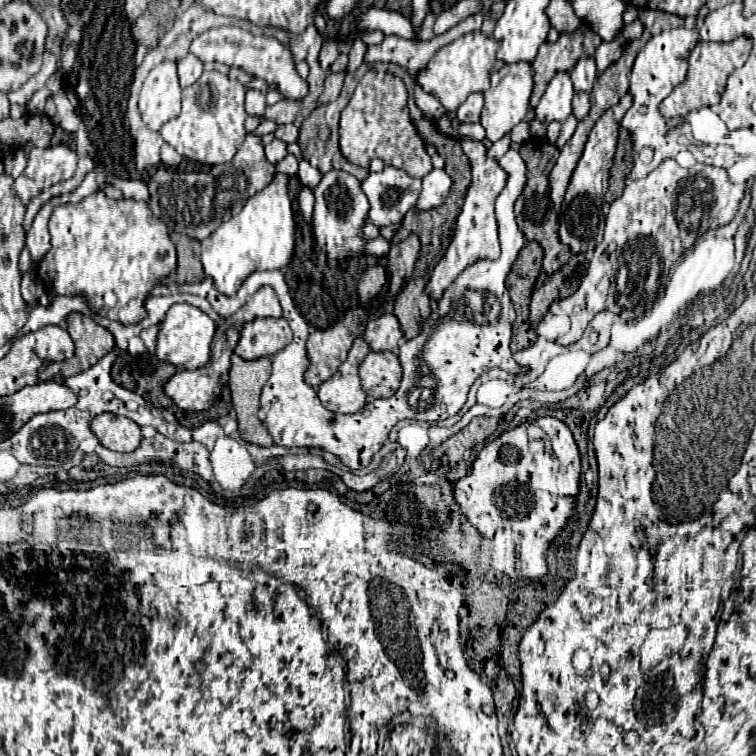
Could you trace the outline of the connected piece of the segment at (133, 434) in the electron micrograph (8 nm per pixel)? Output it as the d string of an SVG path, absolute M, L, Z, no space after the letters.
M102 413L90 423L92 433L98 437L100 445L110 451L134 451L140 445L140 427L126 417L114 413Z

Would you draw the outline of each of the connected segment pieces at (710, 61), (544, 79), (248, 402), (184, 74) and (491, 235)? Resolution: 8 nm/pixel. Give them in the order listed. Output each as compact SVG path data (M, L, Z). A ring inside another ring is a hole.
M742 35L730 43L698 43L690 55L688 55L688 75L686 75L686 81L682 81L660 105L660 113L664 117L686 117L690 111L694 109L700 109L700 107L710 107L710 105L716 105L724 93L724 85L726 85L726 79L728 75L736 69L736 67L742 67L750 55L750 49L752 49L752 39L748 35Z
M580 25L574 33L562 33L556 43L544 43L532 63L534 67L534 91L530 97L530 107L536 109L548 81L554 77L558 71L570 71L576 61L586 55L586 45L584 39L590 37L590 45L600 45L602 39L596 37L596 33L588 25ZM582 29L582 33L578 31Z
M232 355L232 367L230 367L228 387L230 387L230 395L232 395L232 407L234 407L236 415L238 415L238 431L240 431L240 437L246 443L254 443L254 445L260 445L260 447L272 447L272 437L262 427L260 419L256 419L256 413L260 409L260 389L268 381L270 369L272 369L272 363L270 363L268 357L246 361L246 359L238 357L238 355Z
M186 55L180 63L178 63L178 79L180 79L180 87L188 87L194 81L198 81L198 77L202 75L202 61L194 55Z
M462 141L462 149L466 153L466 157L470 159L470 167L472 167L472 183L466 191L466 199L462 205L460 215L456 217L456 227L452 231L452 239L450 245L446 249L446 253L442 255L442 259L436 263L432 277L426 285L426 291L432 299L440 299L442 293L446 291L446 287L472 263L476 263L478 259L496 259L500 255L500 243L498 243L498 225L496 225L496 217L494 217L494 199L498 197L498 193L502 191L508 175L506 171L496 163L496 159L488 159L486 157L486 147L480 141Z

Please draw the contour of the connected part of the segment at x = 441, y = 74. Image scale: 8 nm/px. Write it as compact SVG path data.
M480 31L466 33L452 41L450 45L444 45L442 49L436 51L428 65L418 71L418 83L426 93L434 95L444 105L446 113L454 113L470 93L484 91L488 87L490 69L496 61L496 51L498 43L494 39L484 37Z

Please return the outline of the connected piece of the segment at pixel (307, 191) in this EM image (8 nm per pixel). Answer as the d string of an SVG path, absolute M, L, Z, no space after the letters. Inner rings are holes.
M302 187L297 197L299 210L306 219L306 223L311 224L315 197L313 191L308 187Z

